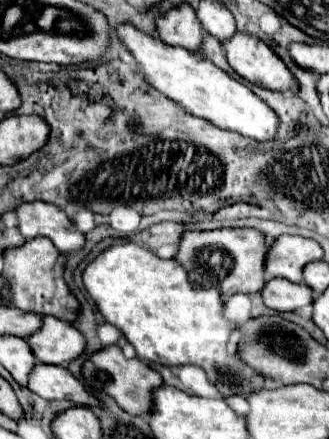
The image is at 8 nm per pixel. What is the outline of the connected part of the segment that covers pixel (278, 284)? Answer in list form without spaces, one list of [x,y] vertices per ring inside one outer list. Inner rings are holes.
[[[280,277],[270,279],[260,293],[262,293],[264,305],[280,313],[294,311],[298,307],[312,303],[312,289],[308,289],[308,285],[292,283]]]

